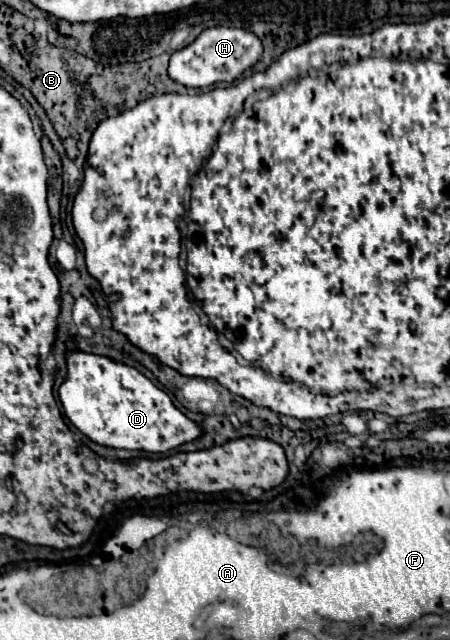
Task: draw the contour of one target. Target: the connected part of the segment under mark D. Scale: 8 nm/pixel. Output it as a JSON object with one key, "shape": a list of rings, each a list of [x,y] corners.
{"shape":[[[80,350],[68,352],[68,378],[60,386],[60,400],[66,416],[82,434],[110,448],[162,454],[202,434],[202,428],[188,420],[172,404],[168,394],[156,388],[144,374],[106,356]]]}

